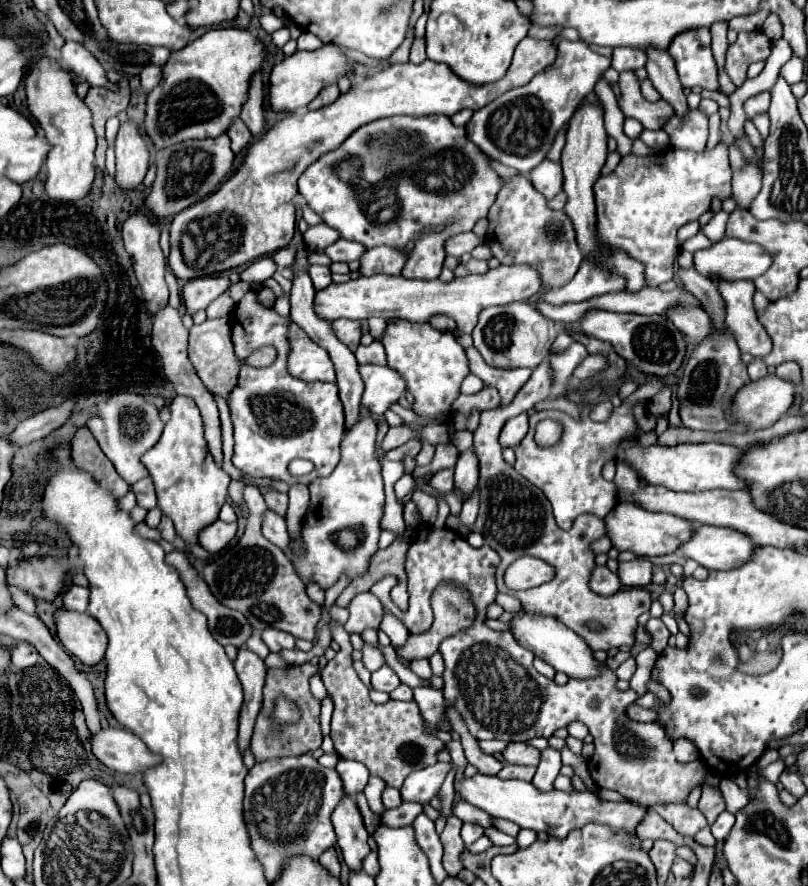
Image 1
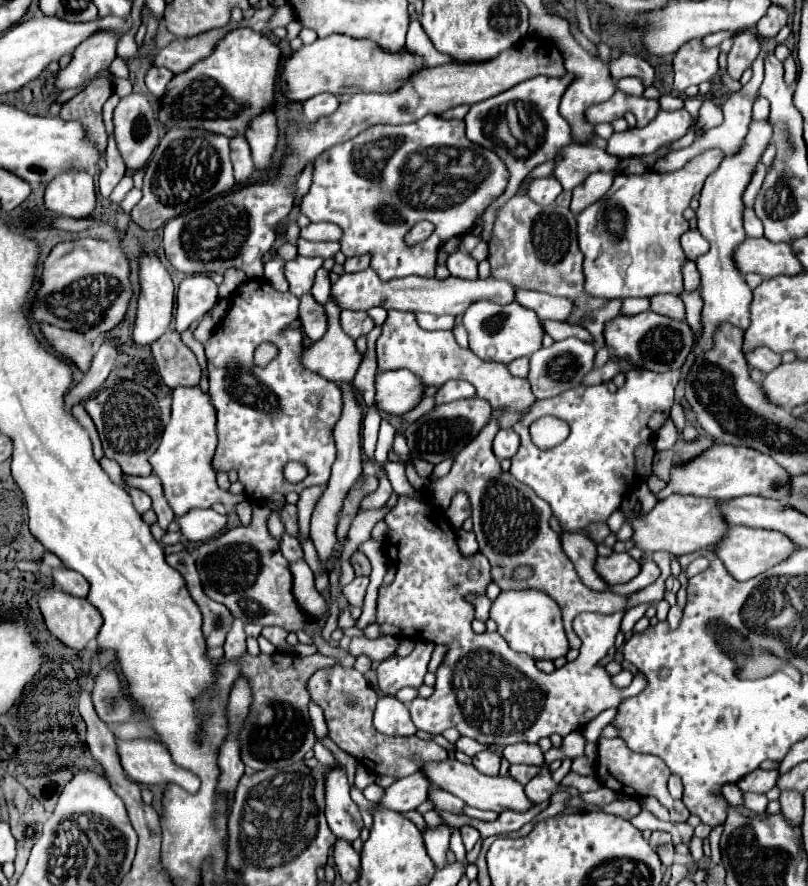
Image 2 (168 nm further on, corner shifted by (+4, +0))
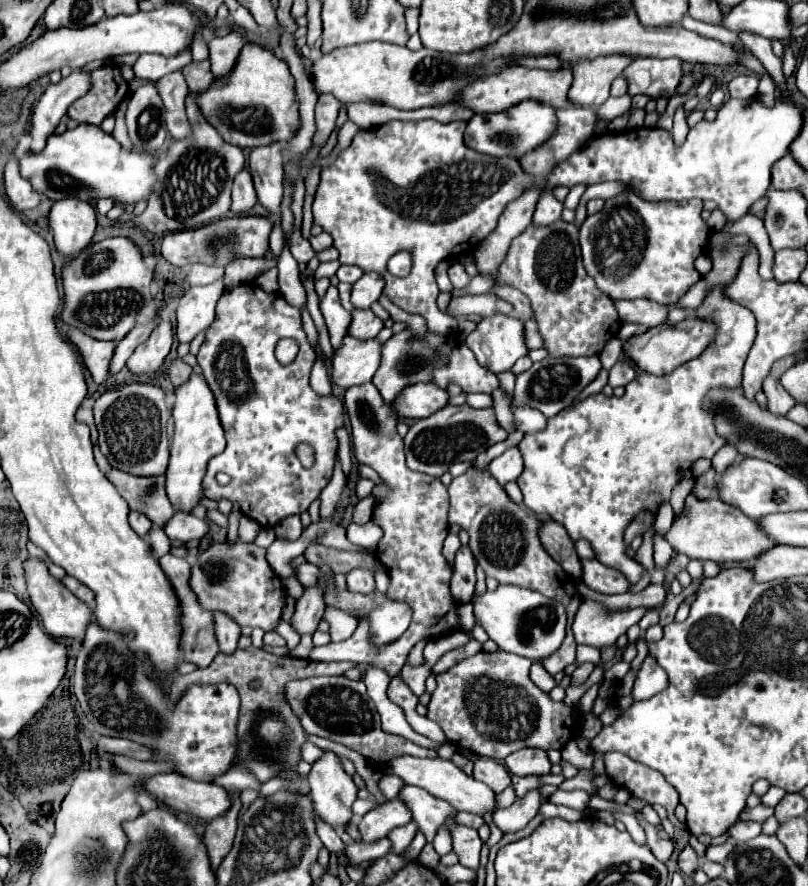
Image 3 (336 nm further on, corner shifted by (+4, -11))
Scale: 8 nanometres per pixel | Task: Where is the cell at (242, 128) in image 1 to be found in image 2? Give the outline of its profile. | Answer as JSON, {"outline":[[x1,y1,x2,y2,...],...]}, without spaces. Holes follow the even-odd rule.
{"outline":[[236,136,230,140,232,148,232,164,234,164,234,176,238,184,248,184,248,180,254,174,254,162,250,156,250,148,244,136]]}

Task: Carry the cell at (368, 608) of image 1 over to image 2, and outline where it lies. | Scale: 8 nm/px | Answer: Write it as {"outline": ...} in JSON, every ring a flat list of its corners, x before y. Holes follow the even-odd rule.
{"outline":[[358,576,354,578,350,584,344,586,344,596,346,600,350,602,350,606,362,606,362,600,364,600,364,594,366,594,366,588,368,588,368,576]]}

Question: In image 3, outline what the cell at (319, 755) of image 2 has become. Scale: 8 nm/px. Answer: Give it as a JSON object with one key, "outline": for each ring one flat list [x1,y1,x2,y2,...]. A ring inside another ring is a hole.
{"outline":[[304,743,302,745,302,757,304,757,304,761,316,763,316,759,320,759,320,755,324,755,324,751,320,747,316,747,312,743]]}

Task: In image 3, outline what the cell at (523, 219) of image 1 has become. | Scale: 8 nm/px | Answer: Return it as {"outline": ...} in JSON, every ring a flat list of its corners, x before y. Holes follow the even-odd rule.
{"outline":[[558,219,556,223,548,227,534,227,530,223,526,231,522,231,510,245,508,255,504,257,504,263,498,267,498,285,512,285,518,291,522,291,534,309,534,321,538,323,538,329,546,341,546,349,550,355,568,355,568,357,580,357,580,355,598,355,608,339,612,339,620,329,620,317,614,307,614,301,608,299,604,293,596,289,594,279,586,273,582,265,580,245,578,245,578,227,574,223,564,223]]}

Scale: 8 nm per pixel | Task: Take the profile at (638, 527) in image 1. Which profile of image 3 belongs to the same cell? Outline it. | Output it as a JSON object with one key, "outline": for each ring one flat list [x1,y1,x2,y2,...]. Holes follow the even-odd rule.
{"outline":[[694,495,686,497,680,517,674,517,674,523,664,539,672,545,676,553,682,553,698,561,750,561,770,549,774,543,760,531,758,523,740,513,740,509,722,503,720,499,696,499]]}

